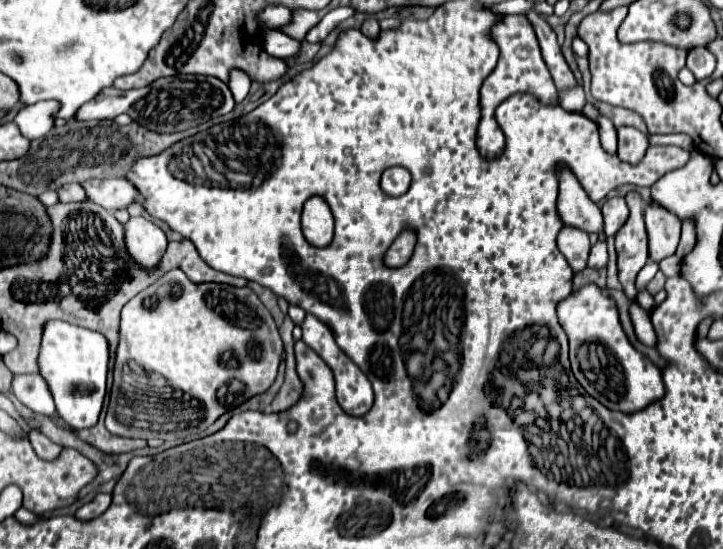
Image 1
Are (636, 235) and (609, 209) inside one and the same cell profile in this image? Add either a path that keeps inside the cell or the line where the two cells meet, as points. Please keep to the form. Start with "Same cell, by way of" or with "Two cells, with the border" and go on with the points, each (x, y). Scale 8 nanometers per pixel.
Two cells, with the border (615, 236), (618, 233), (618, 230), (620, 230), (620, 228), (624, 226), (626, 220), (628, 220), (629, 208), (625, 198)

